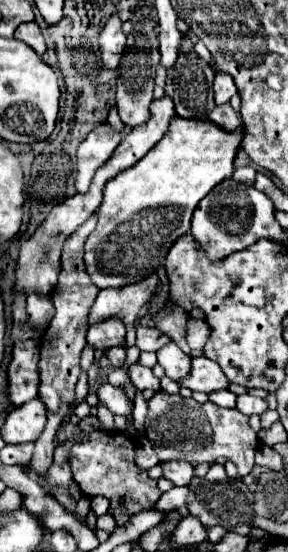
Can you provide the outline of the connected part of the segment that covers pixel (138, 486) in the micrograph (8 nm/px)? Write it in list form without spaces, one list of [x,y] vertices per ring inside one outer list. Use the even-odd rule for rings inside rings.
[[[62,424],[56,432],[56,438],[60,444],[74,440],[70,448],[70,468],[74,474],[74,482],[80,486],[84,496],[106,496],[110,498],[110,512],[116,518],[116,524],[124,524],[126,518],[132,514],[138,514],[142,510],[148,510],[158,498],[160,490],[156,486],[156,480],[148,476],[146,470],[138,468],[134,464],[134,450],[136,444],[132,438],[124,434],[108,434],[104,430],[94,430],[84,440],[78,440],[80,428],[74,424]],[[120,496],[126,496],[126,502],[120,502]]]

